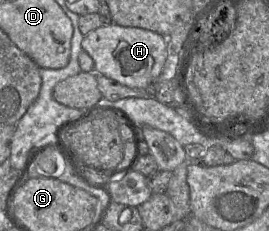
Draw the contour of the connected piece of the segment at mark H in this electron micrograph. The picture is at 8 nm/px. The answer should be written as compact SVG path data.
M106 23L84 35L81 47L94 62L94 71L131 88L150 86L161 73L167 55L166 39L153 31Z

